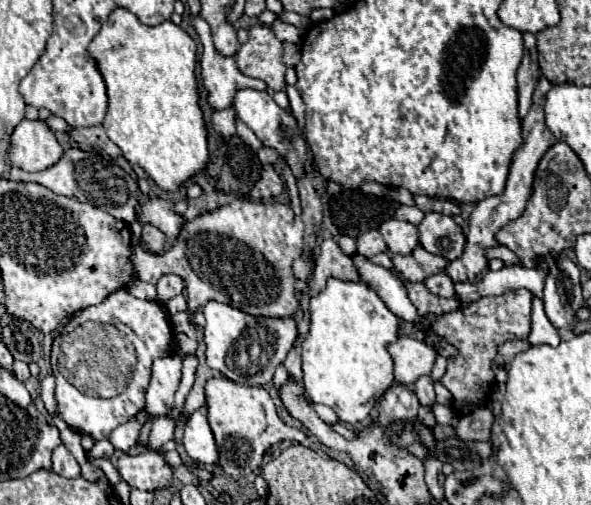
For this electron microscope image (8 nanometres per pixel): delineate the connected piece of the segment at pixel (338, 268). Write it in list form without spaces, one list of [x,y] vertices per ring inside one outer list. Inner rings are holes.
[[[326,239],[320,245],[320,257],[316,259],[316,269],[314,269],[314,279],[310,283],[310,291],[320,293],[326,287],[326,281],[330,277],[336,277],[340,281],[362,283],[356,263],[350,257],[346,257],[334,241]]]

